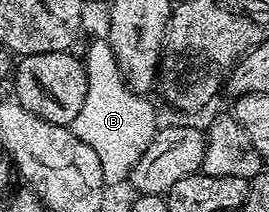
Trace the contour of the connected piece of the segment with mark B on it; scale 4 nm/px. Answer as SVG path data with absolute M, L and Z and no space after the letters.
M92 40L88 44L88 55L82 58L88 73L86 101L70 129L94 148L107 185L127 183L134 164L138 164L146 148L150 148L150 140L154 140L156 135L156 110L147 102L149 99L145 95L129 90L107 40Z

